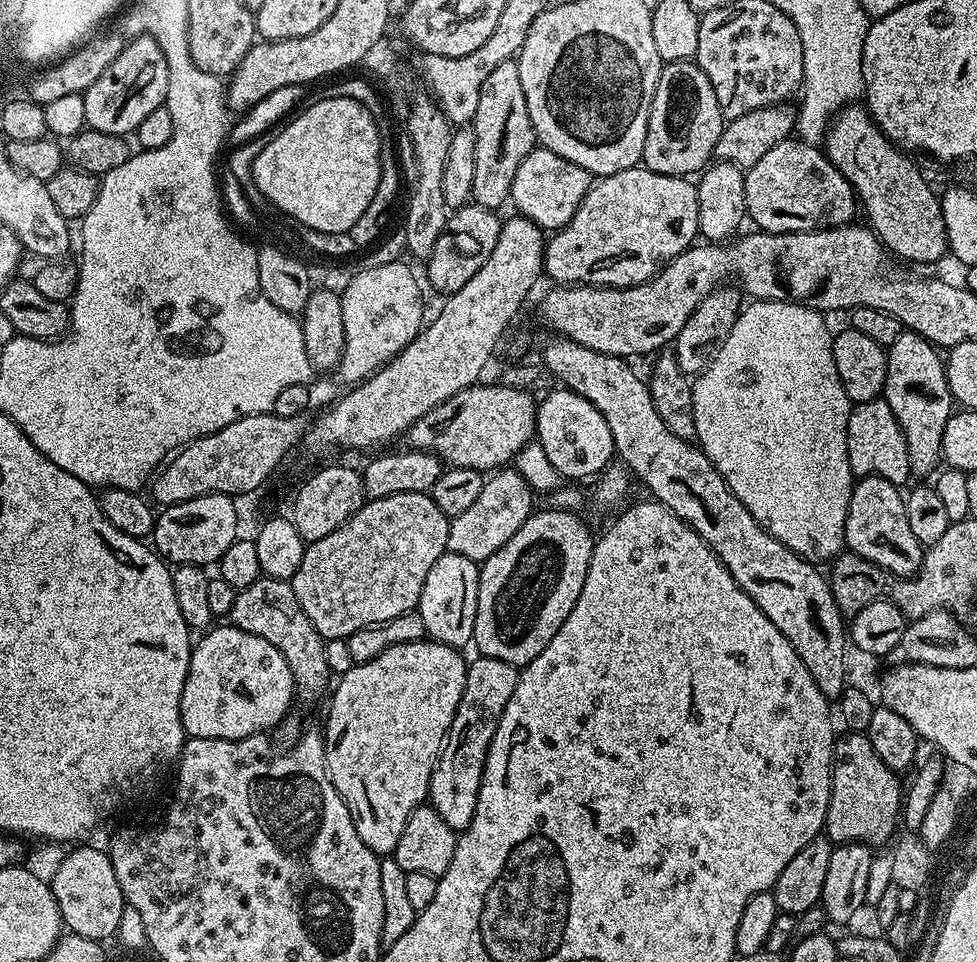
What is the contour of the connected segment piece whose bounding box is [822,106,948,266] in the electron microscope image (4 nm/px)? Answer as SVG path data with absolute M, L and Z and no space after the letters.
M845 106L832 117L827 132L824 133L822 151L828 161L850 182L857 201L862 205L862 212L869 216L870 227L885 249L893 257L901 256L909 260L909 265L932 264L940 260L948 252L948 239L946 238L946 222L942 222L940 209L940 196L932 193L926 177L920 173L920 168L911 160L913 157L907 151L901 150L882 134L872 116L864 106Z

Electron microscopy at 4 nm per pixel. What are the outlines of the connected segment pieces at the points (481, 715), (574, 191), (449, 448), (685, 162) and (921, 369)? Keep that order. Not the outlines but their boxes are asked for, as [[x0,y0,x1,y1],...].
[[427,655,518,834],[510,146,593,230],[406,382,537,474],[643,60,725,177],[882,330,954,477]]

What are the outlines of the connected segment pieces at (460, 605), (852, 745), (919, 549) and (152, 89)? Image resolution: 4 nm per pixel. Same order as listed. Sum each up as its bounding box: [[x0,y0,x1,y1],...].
[[418,551,479,650],[824,731,902,846],[844,476,926,576],[82,37,169,135]]

